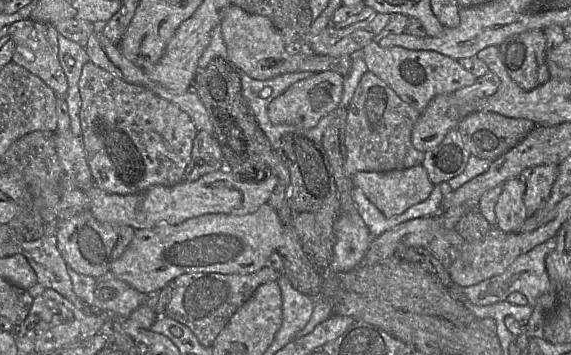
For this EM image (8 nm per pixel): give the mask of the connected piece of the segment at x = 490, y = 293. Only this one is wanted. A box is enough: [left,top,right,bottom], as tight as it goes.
[462,238,555,308]

